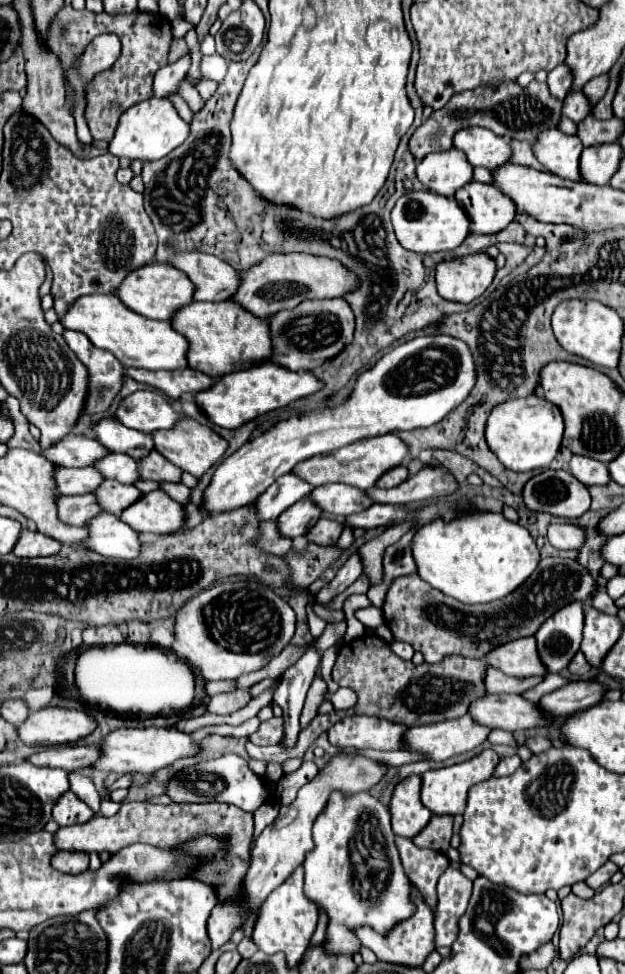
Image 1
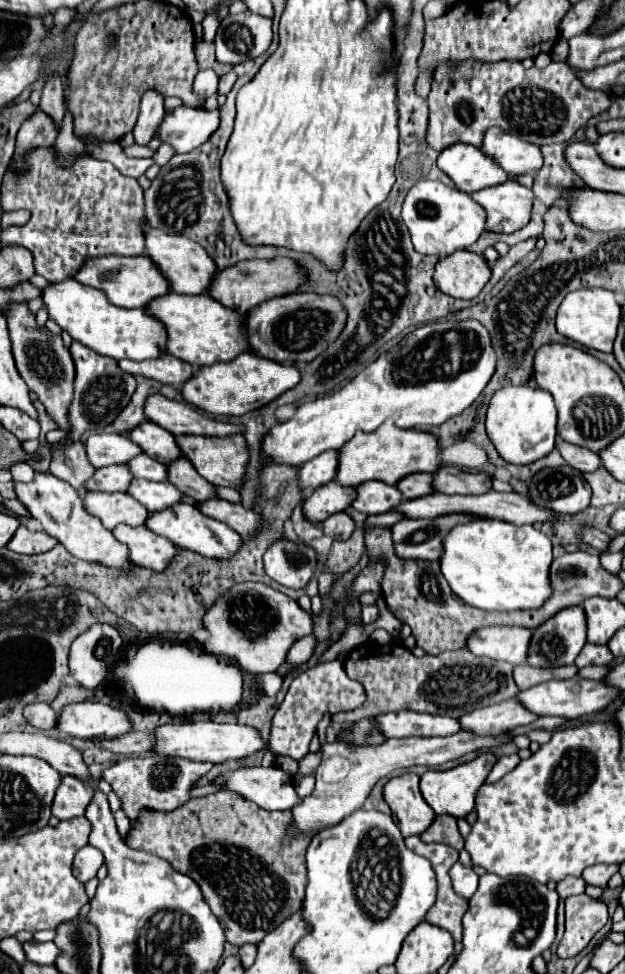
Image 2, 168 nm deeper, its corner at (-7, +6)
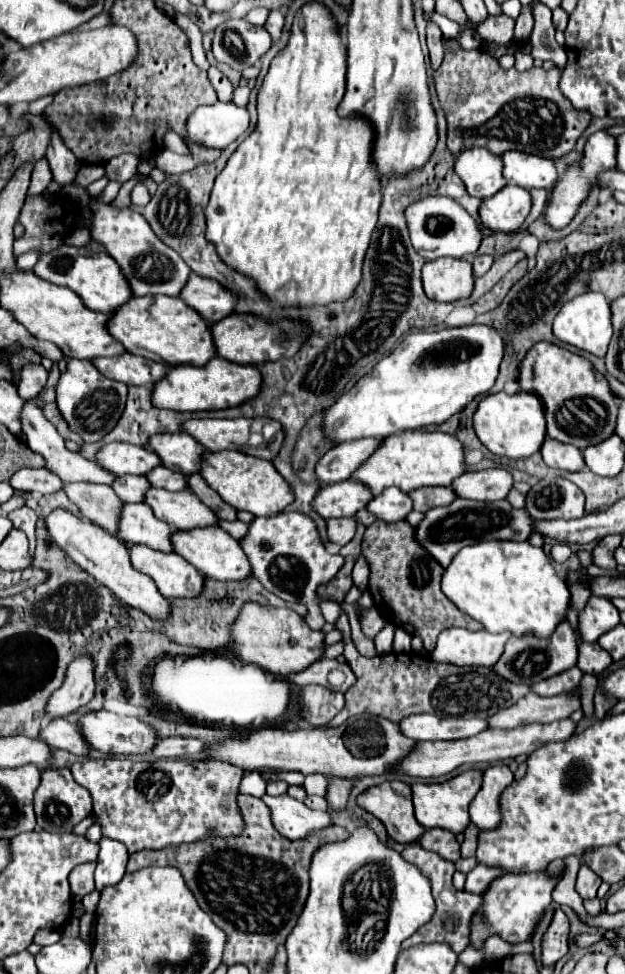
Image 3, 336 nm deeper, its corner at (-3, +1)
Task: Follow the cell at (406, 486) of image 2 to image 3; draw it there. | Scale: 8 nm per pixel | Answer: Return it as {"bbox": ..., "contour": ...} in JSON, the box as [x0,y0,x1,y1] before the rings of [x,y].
{"bbox":[409,487,455,513],"contour":[[[423,487],[423,489],[411,491],[409,497],[413,501],[413,509],[425,513],[427,509],[449,505],[455,499],[455,493],[451,487]]]}

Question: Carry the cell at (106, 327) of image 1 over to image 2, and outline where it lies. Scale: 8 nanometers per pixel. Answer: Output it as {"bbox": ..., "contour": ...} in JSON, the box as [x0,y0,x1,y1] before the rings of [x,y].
{"bbox":[41,278,167,360],"contour":[[[73,278],[51,282],[41,290],[43,306],[53,322],[61,326],[61,330],[69,332],[69,336],[95,352],[103,356],[111,356],[115,360],[129,358],[129,360],[147,360],[147,358],[159,358],[161,346],[165,344],[167,336],[163,330],[163,324],[151,316],[147,316],[143,310],[123,310],[117,306],[111,306],[107,296],[103,292],[97,292],[91,286],[79,284]]]}

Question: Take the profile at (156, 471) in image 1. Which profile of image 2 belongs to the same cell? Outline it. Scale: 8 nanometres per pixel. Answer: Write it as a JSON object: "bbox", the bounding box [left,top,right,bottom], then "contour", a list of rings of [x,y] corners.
{"bbox":[167,458,217,502],"contour":[[[181,458],[181,460],[175,460],[169,464],[169,478],[167,480],[197,502],[217,498],[215,486],[209,484],[203,476],[199,476],[187,458]]]}

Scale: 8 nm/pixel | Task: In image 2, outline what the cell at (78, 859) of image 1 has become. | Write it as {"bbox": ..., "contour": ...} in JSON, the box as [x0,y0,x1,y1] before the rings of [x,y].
{"bbox":[73,846,103,884],"contour":[[[85,846],[77,852],[73,860],[73,876],[83,880],[83,884],[87,884],[101,866],[103,866],[103,854],[93,846]]]}

